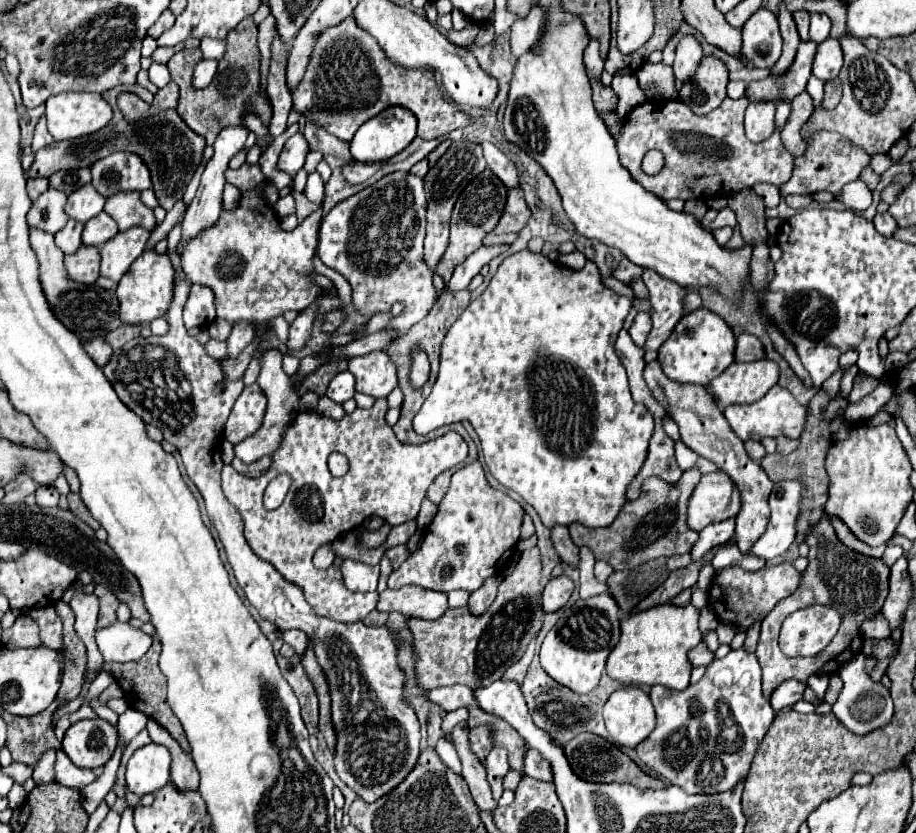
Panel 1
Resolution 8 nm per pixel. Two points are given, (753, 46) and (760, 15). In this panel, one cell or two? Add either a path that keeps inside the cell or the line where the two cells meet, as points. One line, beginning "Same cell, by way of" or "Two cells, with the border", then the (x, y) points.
Same cell, by way of (761, 31)

